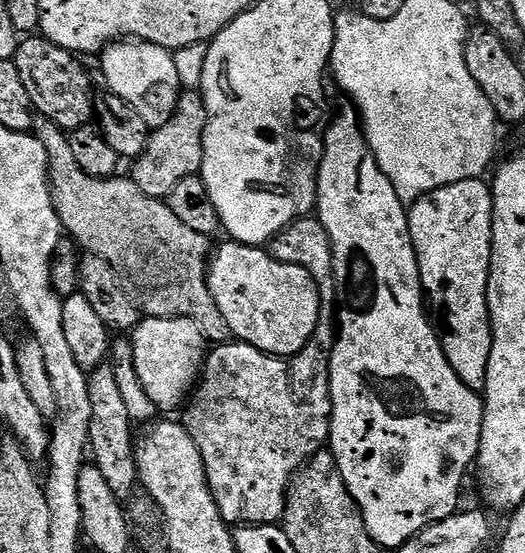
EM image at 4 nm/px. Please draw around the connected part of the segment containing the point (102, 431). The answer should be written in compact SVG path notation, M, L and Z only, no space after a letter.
M100 368L94 371L87 380L89 408L91 409L89 434L87 436L89 458L90 461L91 458L95 461L92 462L94 469L101 472L101 476L105 478L105 484L115 493L116 498L127 500L137 490L135 450L133 433L131 434L132 425L127 417L126 406L121 394L117 392L116 380L108 371L107 374L105 371L106 369Z

